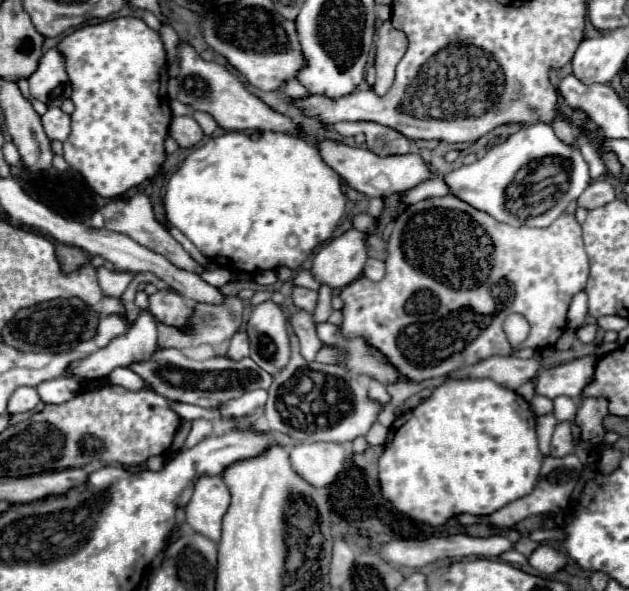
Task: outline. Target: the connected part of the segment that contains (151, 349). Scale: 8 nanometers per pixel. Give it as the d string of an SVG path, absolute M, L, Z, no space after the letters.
M139 310L135 322L131 322L129 328L121 336L113 338L105 348L93 352L85 360L71 364L71 372L79 378L105 378L111 370L115 370L119 366L131 366L135 362L147 362L155 354L155 350L157 350L157 320L151 314L151 310Z

